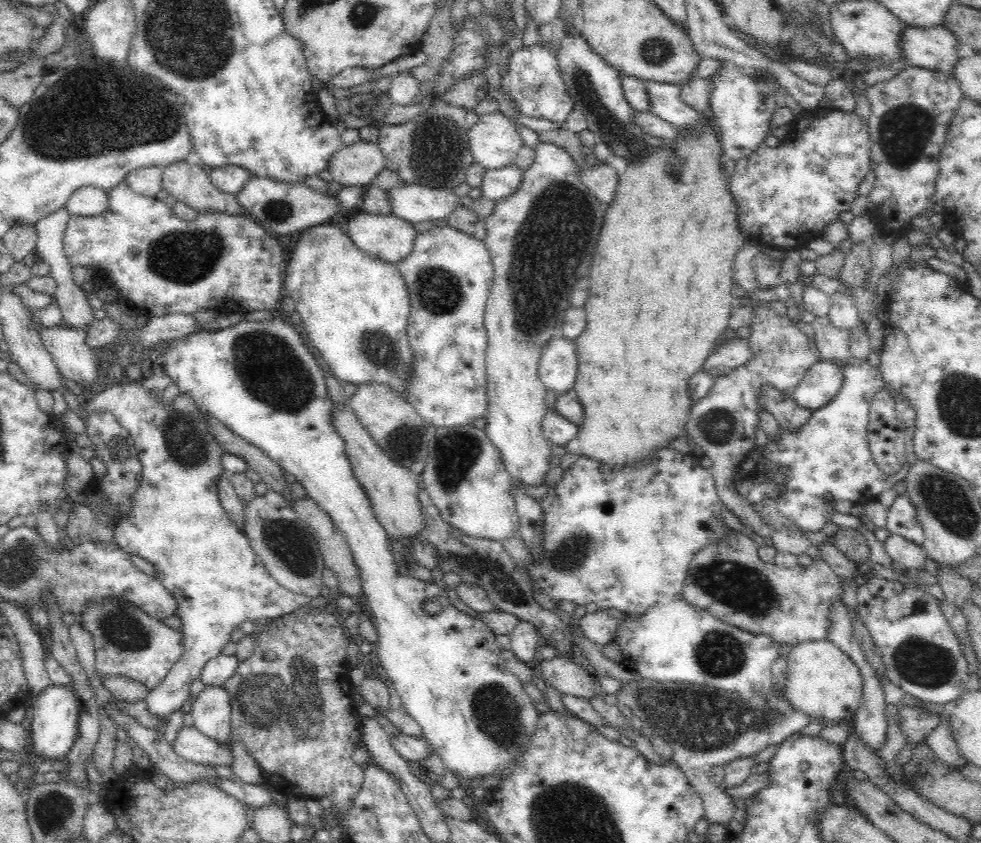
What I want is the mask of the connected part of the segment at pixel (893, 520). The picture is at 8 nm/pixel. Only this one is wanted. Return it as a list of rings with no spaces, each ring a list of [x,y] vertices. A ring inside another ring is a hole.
[[[897,496],[887,509],[887,526],[890,534],[902,536],[905,540],[921,545],[925,535],[917,518],[917,512],[908,496]]]

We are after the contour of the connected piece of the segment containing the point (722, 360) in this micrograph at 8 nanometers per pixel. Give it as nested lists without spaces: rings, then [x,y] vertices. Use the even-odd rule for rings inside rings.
[[[735,337],[718,344],[703,364],[703,369],[708,374],[719,377],[747,363],[752,357],[749,340]]]

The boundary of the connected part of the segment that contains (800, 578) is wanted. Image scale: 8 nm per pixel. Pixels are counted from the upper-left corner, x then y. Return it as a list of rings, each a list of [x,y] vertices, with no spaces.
[[[730,529],[726,540],[698,551],[683,585],[683,600],[718,620],[756,635],[768,635],[791,647],[804,641],[826,640],[832,606],[842,602],[840,578],[824,559],[810,566],[780,567],[764,563],[750,538]]]

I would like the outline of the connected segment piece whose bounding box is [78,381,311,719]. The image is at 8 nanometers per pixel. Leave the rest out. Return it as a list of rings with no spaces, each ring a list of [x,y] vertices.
[[[123,381],[114,385],[105,384],[102,391],[83,397],[78,415],[85,424],[90,415],[100,411],[112,413],[118,423],[128,431],[142,464],[142,486],[134,496],[134,510],[118,524],[114,543],[130,556],[137,555],[150,562],[156,570],[155,577],[178,604],[177,616],[181,620],[180,631],[183,636],[182,656],[172,665],[160,684],[149,689],[144,698],[148,715],[152,719],[167,717],[171,711],[180,709],[188,700],[190,685],[199,678],[204,664],[222,652],[234,628],[246,620],[272,620],[292,614],[298,608],[308,606],[311,599],[280,586],[270,576],[263,560],[253,551],[248,538],[229,520],[228,514],[223,510],[218,493],[218,480],[226,473],[222,465],[222,456],[226,452],[217,443],[209,428],[205,406],[196,404],[189,394],[183,392],[166,404],[162,402],[162,394],[157,390],[148,390],[137,381]]]

